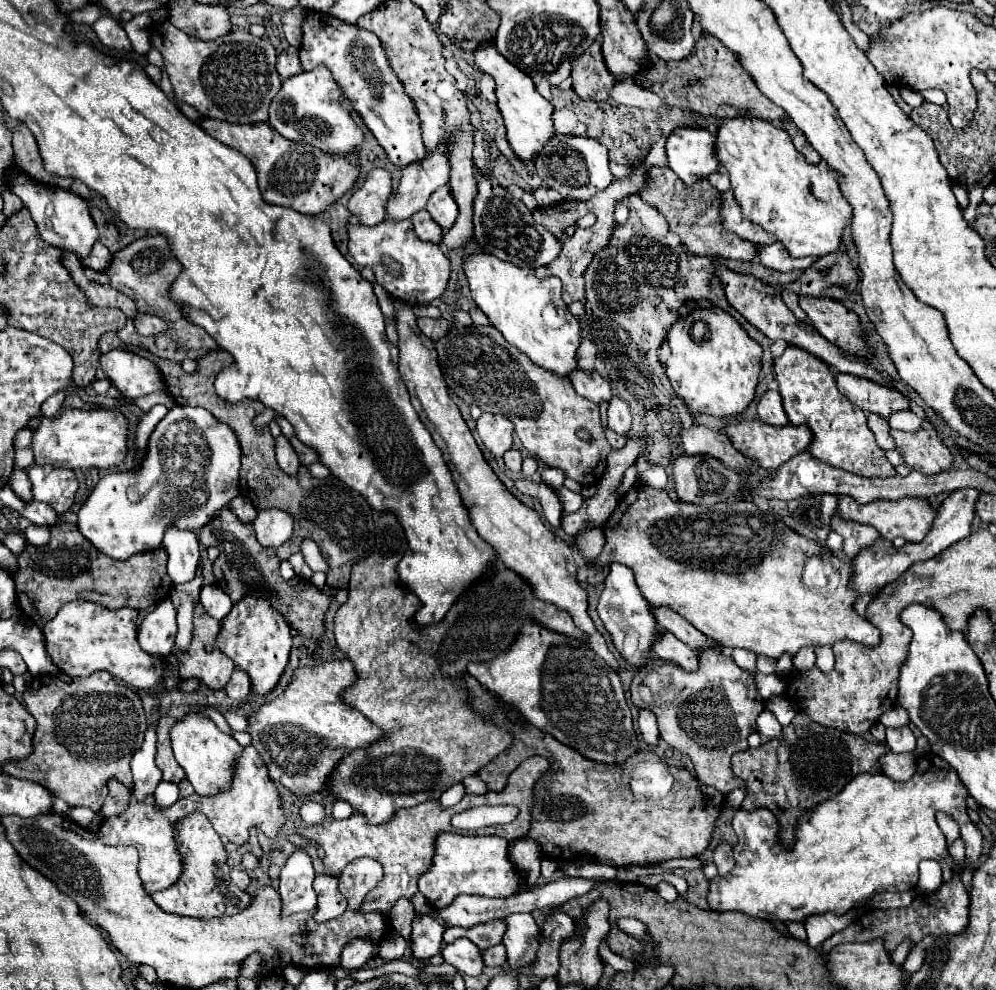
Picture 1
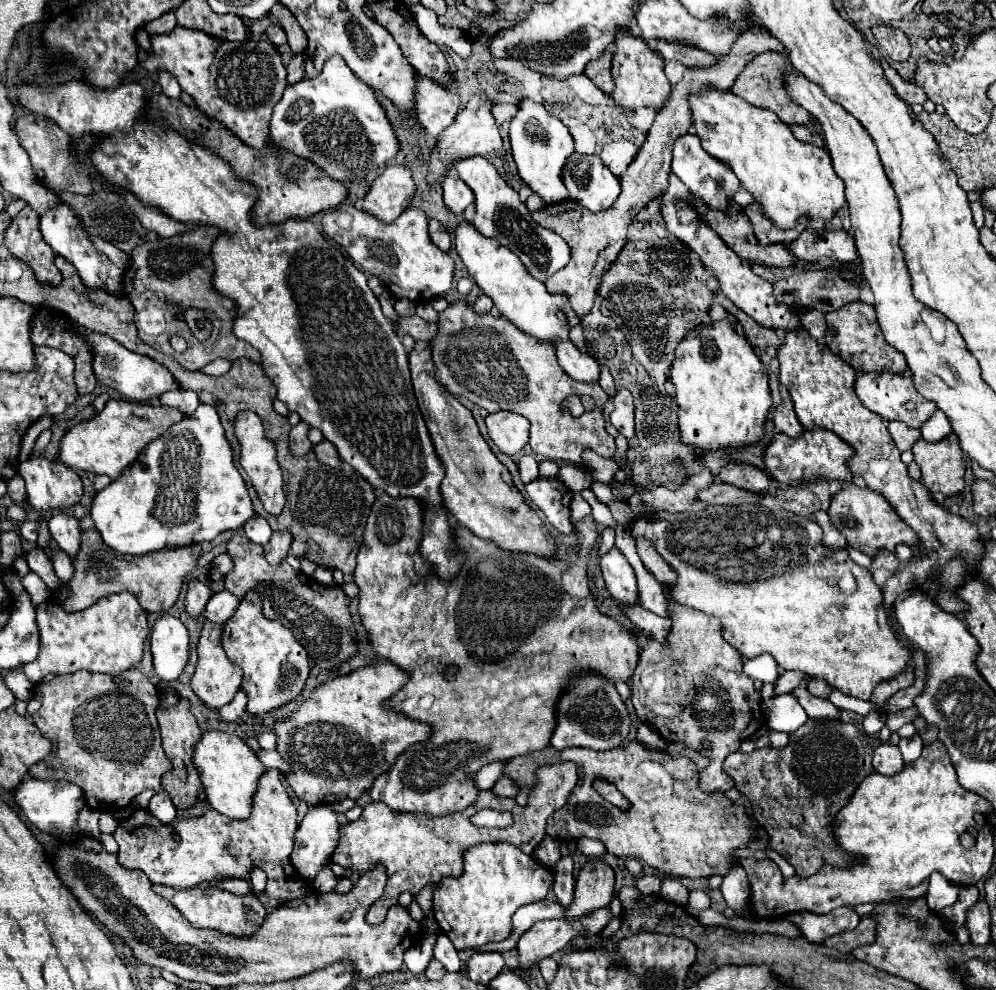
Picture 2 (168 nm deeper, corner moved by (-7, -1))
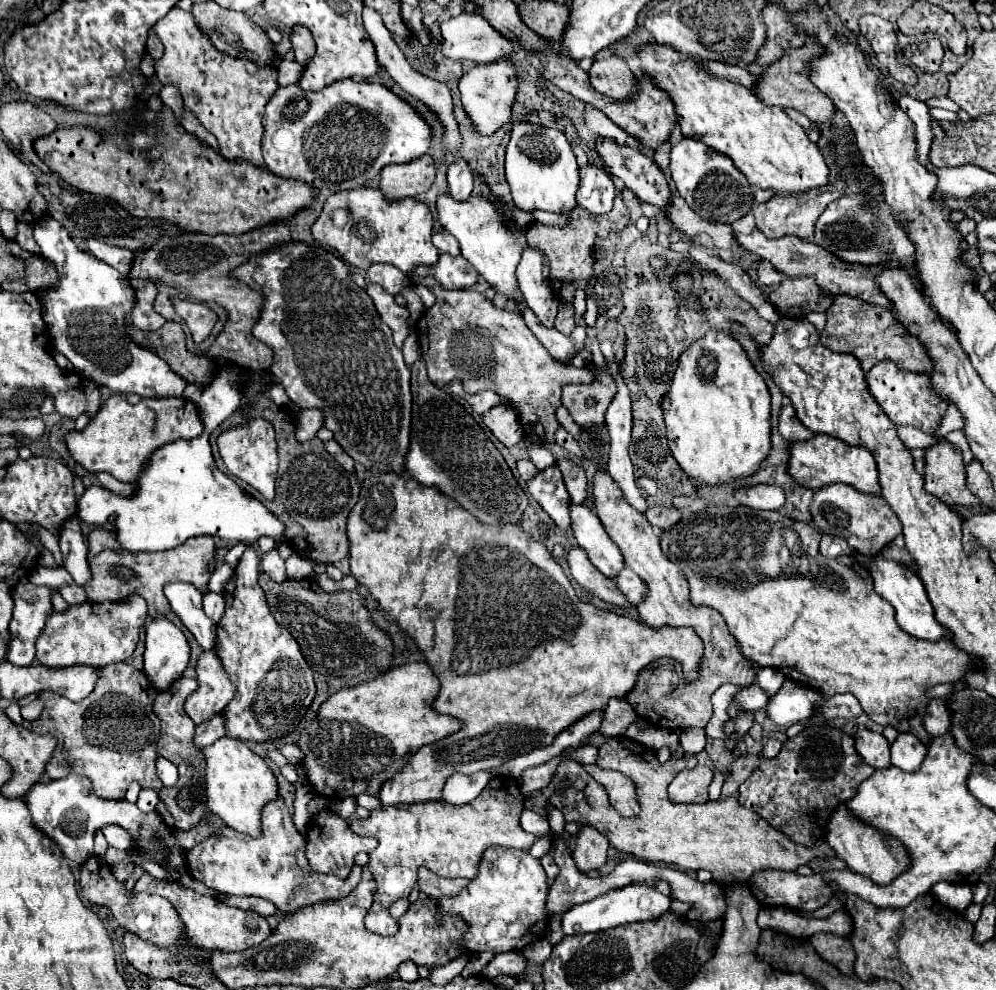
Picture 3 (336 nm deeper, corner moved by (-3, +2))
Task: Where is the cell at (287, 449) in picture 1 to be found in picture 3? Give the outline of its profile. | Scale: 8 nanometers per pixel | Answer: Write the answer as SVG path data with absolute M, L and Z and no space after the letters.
M306 409L300 413L298 423L296 423L296 441L304 443L308 439L316 437L316 431L324 425L324 417L322 411L318 409Z

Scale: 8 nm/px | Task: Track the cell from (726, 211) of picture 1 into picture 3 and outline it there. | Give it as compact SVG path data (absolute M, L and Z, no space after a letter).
M836 181L836 183L828 183L826 187L820 187L820 189L812 189L804 195L796 195L796 197L772 197L770 201L766 203L760 203L752 209L754 213L754 221L756 221L756 227L766 235L766 237L784 237L784 235L796 235L800 239L810 239L814 235L814 223L816 219L820 217L820 213L824 211L824 207L842 197L844 193L844 183Z

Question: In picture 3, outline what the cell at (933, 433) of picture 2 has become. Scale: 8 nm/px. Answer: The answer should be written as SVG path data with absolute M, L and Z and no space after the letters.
M950 405L950 407L946 409L946 413L942 415L942 419L940 419L940 423L938 423L938 429L934 431L934 437L936 437L936 439L944 439L946 433L950 433L950 431L954 431L954 429L962 429L962 427L964 427L964 421L962 421L960 411L958 411L954 405Z

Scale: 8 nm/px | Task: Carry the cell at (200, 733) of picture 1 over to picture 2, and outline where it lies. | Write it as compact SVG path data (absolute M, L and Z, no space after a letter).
M204 732L202 742L198 742L194 750L194 766L200 772L206 798L216 812L234 820L246 820L250 816L252 798L266 768L242 738L228 732Z

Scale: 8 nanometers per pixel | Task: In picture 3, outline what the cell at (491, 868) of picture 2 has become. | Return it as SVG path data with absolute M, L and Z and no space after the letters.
M488 847L484 851L478 875L470 881L460 895L438 899L436 919L444 919L446 915L462 917L468 923L468 931L462 935L462 943L468 951L520 951L526 945L546 937L548 931L548 915L544 913L544 903L548 895L548 877L544 867L536 857L520 849L506 847Z

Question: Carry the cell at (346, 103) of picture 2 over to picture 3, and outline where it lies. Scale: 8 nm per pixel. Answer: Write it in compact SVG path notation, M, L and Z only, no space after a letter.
M340 79L320 91L304 91L300 85L280 87L268 101L262 123L262 155L266 169L286 179L302 179L316 189L358 189L378 175L382 167L408 163L430 149L430 127L422 117L384 85L368 81Z

